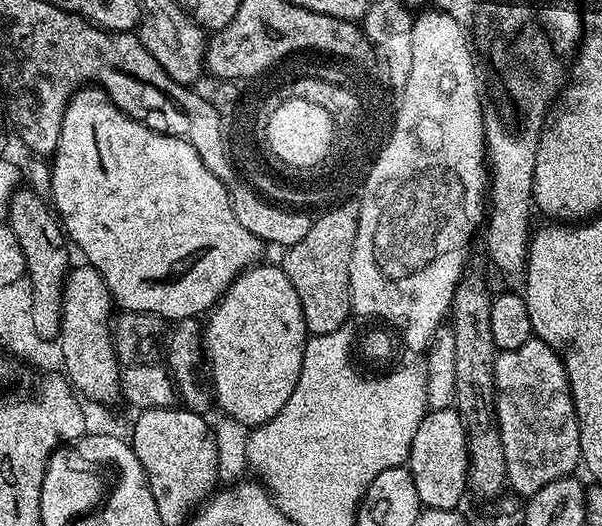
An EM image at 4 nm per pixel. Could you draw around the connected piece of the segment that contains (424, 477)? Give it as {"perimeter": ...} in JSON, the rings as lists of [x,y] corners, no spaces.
{"perimeter":[[[432,408],[424,415],[422,424],[418,424],[418,433],[414,435],[414,444],[408,453],[406,466],[412,471],[421,507],[455,510],[461,505],[459,502],[468,490],[468,449],[464,425],[454,408]]]}

